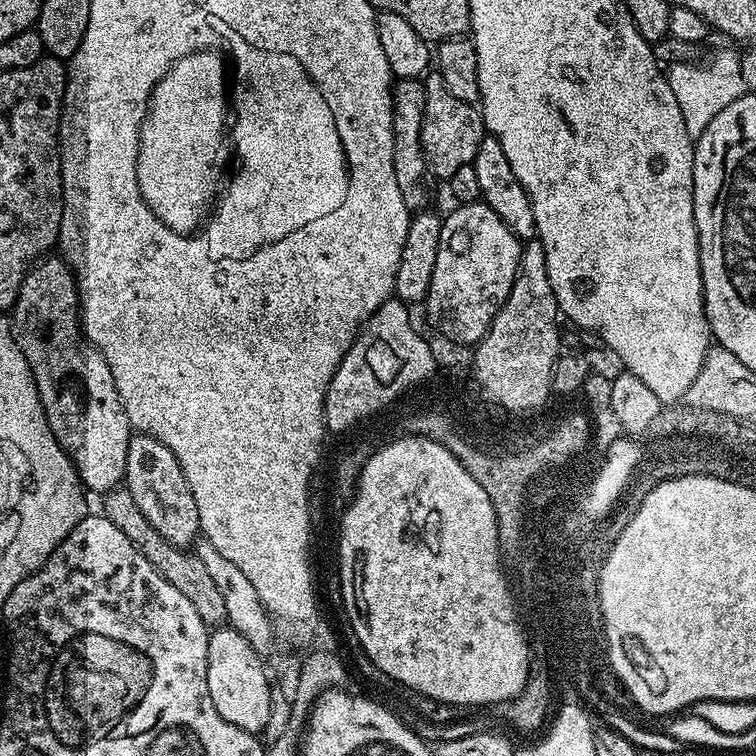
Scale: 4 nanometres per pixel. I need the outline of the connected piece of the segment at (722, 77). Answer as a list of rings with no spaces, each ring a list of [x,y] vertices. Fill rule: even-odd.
[[[716,56],[713,60],[701,59],[699,62],[687,60],[681,64],[673,64],[667,69],[666,75],[670,82],[670,90],[674,90],[674,99],[682,109],[682,119],[686,122],[686,130],[698,138],[738,98],[746,94],[740,56]],[[701,63],[701,64],[700,64]]]

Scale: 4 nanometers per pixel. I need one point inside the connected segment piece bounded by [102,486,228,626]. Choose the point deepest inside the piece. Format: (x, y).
(180, 567)

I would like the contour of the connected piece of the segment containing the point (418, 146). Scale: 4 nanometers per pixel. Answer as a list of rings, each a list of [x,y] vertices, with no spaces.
[[[397,79],[392,86],[392,113],[394,114],[394,178],[398,178],[398,190],[402,190],[402,202],[410,210],[424,210],[429,207],[428,187],[434,184],[434,177],[424,156],[422,126],[426,106],[426,86],[423,79]]]

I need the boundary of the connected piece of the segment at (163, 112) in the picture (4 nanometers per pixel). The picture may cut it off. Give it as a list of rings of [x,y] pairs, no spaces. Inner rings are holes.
[[[197,50],[173,62],[168,68],[168,72],[165,76],[154,86],[152,97],[148,99],[148,112],[144,116],[144,121],[140,127],[138,162],[136,163],[136,169],[138,170],[138,190],[142,194],[146,206],[150,206],[152,213],[154,213],[166,226],[170,226],[170,230],[174,230],[175,232],[191,234],[197,231],[197,229],[207,221],[210,215],[210,209],[217,199],[218,189],[221,187],[220,175],[224,172],[224,163],[226,163],[227,160],[229,163],[230,160],[230,140],[226,135],[226,125],[230,120],[230,100],[226,95],[226,80],[224,84],[224,64],[226,68],[226,60],[223,55],[221,56],[222,57],[216,52],[203,52],[203,50]]]

